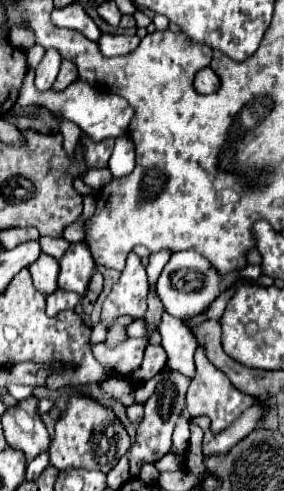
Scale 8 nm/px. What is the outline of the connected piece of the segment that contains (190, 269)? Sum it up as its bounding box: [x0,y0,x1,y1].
[158,251,262,319]

